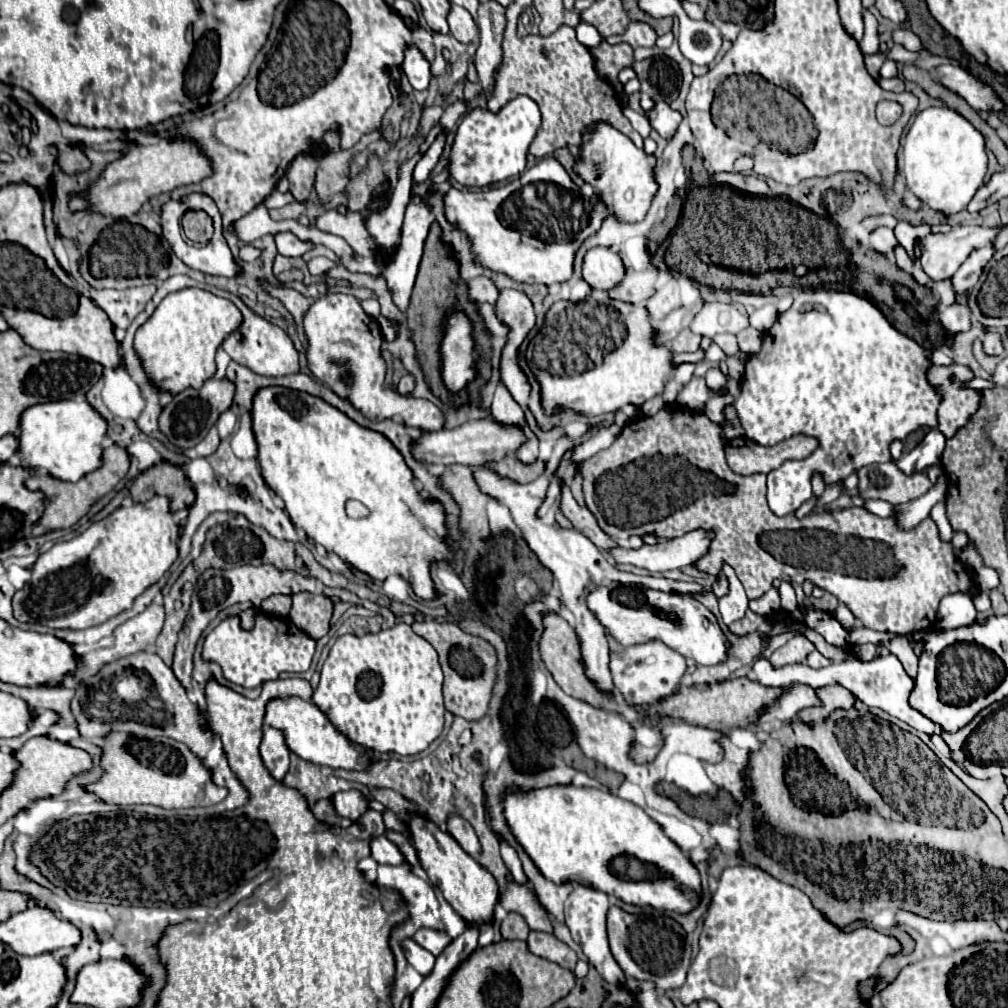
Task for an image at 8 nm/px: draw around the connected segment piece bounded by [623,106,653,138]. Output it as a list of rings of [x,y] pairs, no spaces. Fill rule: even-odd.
[[[625,106],[623,112],[625,112],[625,116],[631,120],[631,126],[633,126],[633,128],[643,136],[643,138],[647,138],[649,132],[653,130],[651,124],[649,124],[649,120],[647,120],[647,116],[645,116],[645,114],[637,114],[637,112],[631,110],[629,106]]]

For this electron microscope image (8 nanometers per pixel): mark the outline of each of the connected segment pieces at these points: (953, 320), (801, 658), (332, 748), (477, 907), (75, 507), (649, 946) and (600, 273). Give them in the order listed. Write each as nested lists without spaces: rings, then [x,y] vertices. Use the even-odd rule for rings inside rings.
[[[957,298],[951,306],[947,306],[947,308],[939,314],[939,322],[941,322],[941,324],[945,326],[945,330],[949,330],[951,334],[971,330],[973,322],[971,322],[971,310],[969,310],[967,302],[965,302],[963,298]]]
[[[797,634],[795,638],[791,638],[785,646],[781,646],[773,656],[771,656],[771,664],[775,668],[781,668],[781,666],[787,666],[787,664],[795,664],[795,662],[805,662],[807,660],[807,654],[811,654],[815,650],[815,646],[803,636],[803,634]]]
[[[289,698],[287,702],[273,700],[267,706],[265,724],[271,724],[273,728],[281,728],[285,732],[285,744],[289,744],[289,750],[299,754],[307,762],[313,762],[319,766],[329,766],[329,768],[357,770],[357,772],[365,772],[373,764],[371,750],[351,742],[349,736],[339,732],[333,726],[333,722],[329,720],[329,716],[313,702],[307,702],[301,698]]]
[[[411,816],[407,820],[407,826],[411,830],[411,842],[419,854],[421,866],[427,872],[433,886],[443,894],[443,898],[451,904],[451,908],[469,924],[479,926],[481,922],[493,922],[495,920],[495,906],[499,900],[499,884],[493,878],[493,874],[483,868],[473,856],[469,856],[447,832],[443,832],[435,822]]]
[[[107,438],[105,440],[105,464],[97,472],[91,472],[89,476],[81,478],[75,484],[57,480],[55,476],[47,474],[45,470],[29,474],[29,478],[25,480],[27,488],[45,492],[45,516],[41,518],[41,524],[49,526],[53,530],[63,530],[63,528],[75,526],[99,498],[103,498],[107,492],[111,492],[117,486],[117,482],[125,478],[125,474],[129,470],[129,464],[131,464],[129,452],[125,448],[121,448],[121,446],[117,446],[115,442],[111,442],[111,438]]]
[[[611,906],[607,914],[607,934],[611,952],[625,976],[653,982],[659,990],[675,990],[683,986],[687,968],[691,964],[691,950],[687,946],[685,930],[675,920],[657,914],[657,924],[649,928],[639,916]]]
[[[593,248],[583,262],[583,278],[593,290],[611,290],[625,278],[625,264],[609,248]]]

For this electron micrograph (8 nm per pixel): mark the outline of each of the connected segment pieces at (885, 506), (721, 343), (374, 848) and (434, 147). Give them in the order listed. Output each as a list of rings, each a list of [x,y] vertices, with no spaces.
[[[867,500],[865,508],[869,508],[873,514],[877,514],[881,518],[887,518],[889,514],[893,514],[893,506],[885,500]]]
[[[717,334],[717,336],[713,338],[713,342],[715,342],[727,356],[735,356],[735,354],[739,354],[737,338],[731,336],[731,334]]]
[[[379,836],[377,840],[371,842],[371,858],[377,860],[379,864],[391,864],[391,866],[405,864],[405,856],[387,836]]]
[[[439,136],[439,138],[429,146],[429,150],[427,150],[425,154],[421,154],[419,162],[417,162],[415,168],[413,168],[413,184],[423,184],[423,182],[429,178],[429,174],[433,172],[433,168],[437,166],[437,162],[439,162],[439,158],[441,158],[443,146],[445,146],[445,138]]]

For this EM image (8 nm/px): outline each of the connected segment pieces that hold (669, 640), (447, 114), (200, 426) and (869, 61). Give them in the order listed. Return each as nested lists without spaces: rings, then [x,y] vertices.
[[[603,584],[587,596],[587,604],[605,630],[623,644],[633,646],[659,640],[701,666],[715,666],[729,658],[729,642],[717,618],[693,596],[657,592],[635,584]]]
[[[455,102],[449,108],[445,108],[443,116],[441,116],[441,124],[443,124],[444,132],[447,134],[455,125],[458,118],[467,110],[465,102]]]
[[[209,378],[201,390],[197,392],[195,388],[187,388],[181,394],[177,394],[161,412],[159,418],[159,428],[161,432],[167,436],[167,440],[183,450],[193,448],[195,444],[199,444],[205,434],[209,432],[209,428],[217,422],[217,418],[221,416],[221,412],[225,412],[235,396],[235,384],[227,378]]]
[[[867,54],[865,56],[865,68],[873,76],[873,80],[879,80],[879,70],[881,70],[883,62],[885,62],[883,54]]]

